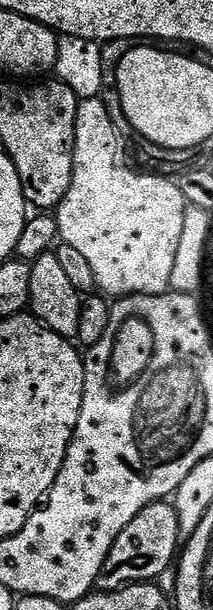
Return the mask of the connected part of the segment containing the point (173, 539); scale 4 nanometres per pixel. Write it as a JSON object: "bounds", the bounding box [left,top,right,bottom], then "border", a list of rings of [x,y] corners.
{"bounds":[96,500,182,592],"border":[[[157,500],[154,504],[148,504],[146,508],[139,510],[139,514],[135,514],[135,518],[131,518],[131,522],[127,522],[119,538],[115,538],[103,562],[103,570],[99,574],[96,587],[103,592],[113,592],[127,584],[156,581],[156,576],[161,576],[168,570],[169,563],[171,568],[182,540],[177,510],[172,503]]]}

